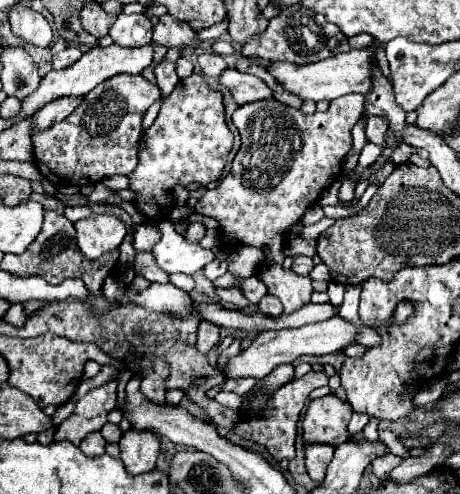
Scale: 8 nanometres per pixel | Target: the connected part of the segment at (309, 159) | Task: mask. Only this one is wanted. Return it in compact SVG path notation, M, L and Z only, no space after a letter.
M343 95L339 99L333 99L327 111L315 111L313 115L303 115L299 109L293 109L285 103L279 103L275 99L255 101L249 105L239 107L233 113L233 125L241 133L241 149L233 159L229 175L221 181L221 185L213 191L207 191L195 205L195 211L201 215L213 217L219 225L217 231L221 231L225 237L247 245L257 247L263 251L263 269L257 275L259 281L267 285L267 291L275 295L283 303L285 313L293 313L299 307L309 303L309 297L313 293L311 279L295 275L295 271L283 269L283 249L287 245L287 231L297 225L305 213L307 207L319 201L321 193L339 179L343 159L351 149L351 129L353 125L363 117L365 113L365 97L363 95Z

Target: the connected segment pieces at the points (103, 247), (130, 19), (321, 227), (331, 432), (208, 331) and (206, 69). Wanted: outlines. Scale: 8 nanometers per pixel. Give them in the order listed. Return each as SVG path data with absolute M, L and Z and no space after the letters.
M95 213L89 219L77 221L77 247L87 259L97 259L103 253L117 251L127 235L125 225L113 213Z
M121 13L121 17L117 17L117 21L111 27L113 43L123 47L143 47L151 43L151 33L153 25L143 13L139 15Z
M323 217L317 225L309 225L309 227L305 227L303 229L303 239L318 239L319 233L323 233L329 225L333 225L335 223L335 219L327 219L327 217Z
M335 395L313 399L303 419L303 441L337 447L349 439L347 423L351 421L353 409Z
M201 321L199 329L197 329L197 349L201 353L207 353L211 347L215 347L219 341L219 327L215 327L213 323Z
M203 53L203 55L199 55L199 65L203 69L203 75L215 77L215 79L223 73L223 69L227 69L227 63L223 61L223 57L215 55L215 53Z

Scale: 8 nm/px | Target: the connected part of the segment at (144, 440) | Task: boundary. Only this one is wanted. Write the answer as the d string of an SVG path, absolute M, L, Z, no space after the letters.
M129 429L123 433L119 447L121 447L121 459L129 475L149 473L155 469L155 461L159 455L159 439L151 431L135 433L135 429Z

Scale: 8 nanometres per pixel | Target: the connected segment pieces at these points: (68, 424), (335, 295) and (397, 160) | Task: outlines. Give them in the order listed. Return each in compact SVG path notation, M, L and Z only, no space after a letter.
M117 381L103 387L91 389L83 399L77 401L75 411L55 429L55 441L71 441L73 445L79 445L81 439L85 439L89 433L99 431L107 423L107 413L117 407L115 401Z
M331 281L331 283L329 283L329 289L327 289L327 295L329 295L329 301L331 301L331 303L333 303L335 307L339 307L339 305L343 303L343 295L345 295L345 285Z
M400 142L390 159L395 165L403 164L409 161L409 158L412 154L416 153L417 149L411 145L408 145L404 142Z

